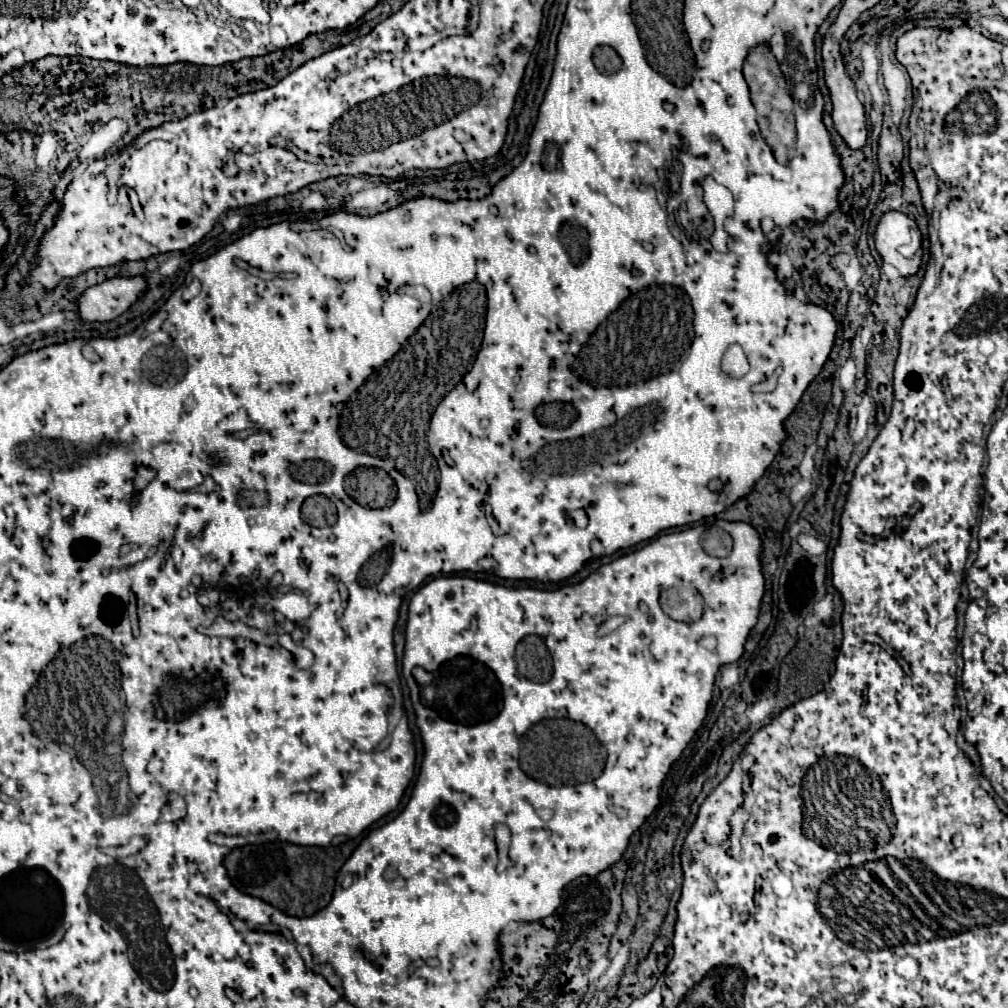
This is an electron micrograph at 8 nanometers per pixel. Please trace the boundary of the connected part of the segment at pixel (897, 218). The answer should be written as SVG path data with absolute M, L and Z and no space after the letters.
M886 212L876 228L876 248L882 256L884 262L896 266L896 270L904 276L910 278L920 270L922 256L916 256L912 260L904 258L898 254L898 246L910 244L910 230L916 228L916 222L908 218L902 212Z

